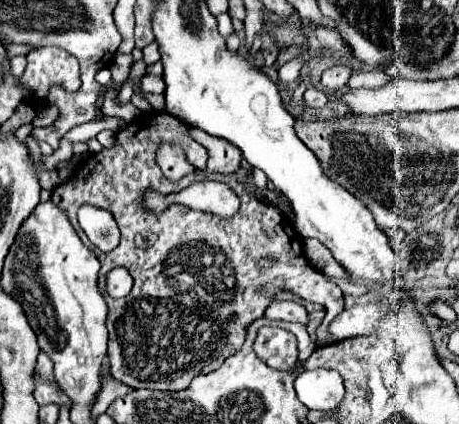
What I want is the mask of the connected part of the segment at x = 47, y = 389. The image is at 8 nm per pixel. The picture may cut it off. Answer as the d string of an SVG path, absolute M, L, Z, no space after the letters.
M40 351L38 355L38 363L36 363L36 371L34 371L34 379L36 379L36 401L38 405L48 405L48 403L56 403L56 405L64 405L64 407L72 407L70 397L60 389L60 385L54 379L52 373L52 361L50 357Z

